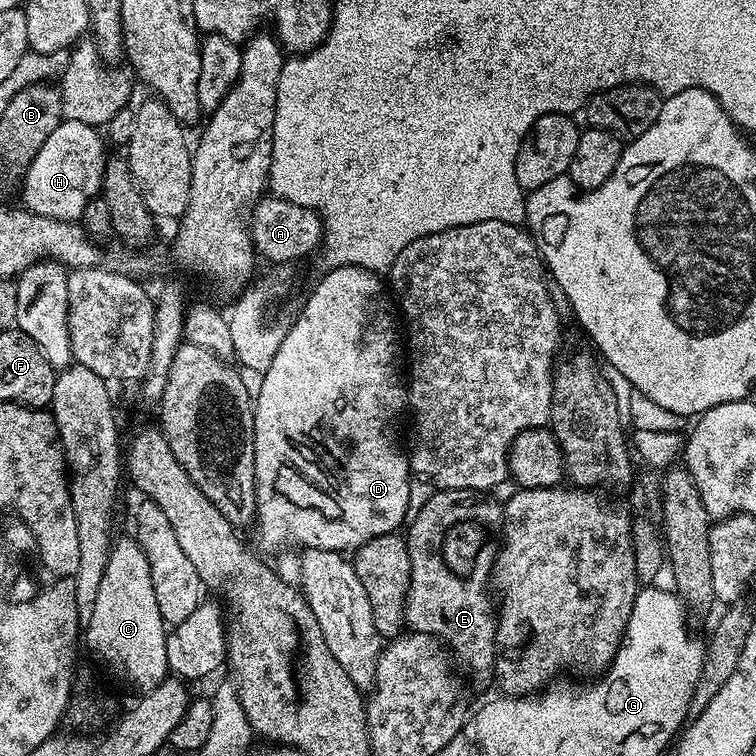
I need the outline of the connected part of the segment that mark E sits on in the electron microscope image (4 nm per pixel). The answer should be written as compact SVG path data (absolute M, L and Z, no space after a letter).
M445 488L443 490L433 491L433 496L421 506L411 517L407 525L406 539L408 541L408 553L410 554L410 586L408 587L408 597L404 603L404 623L412 632L421 632L427 636L435 638L456 660L473 676L476 680L492 680L494 669L498 659L498 645L496 643L496 616L494 615L494 600L488 597L488 588L490 592L490 577L493 575L496 567L496 554L498 551L497 541L492 541L492 531L501 527L504 519L504 510L499 503L495 504L492 500L487 500L487 495L470 488Z

